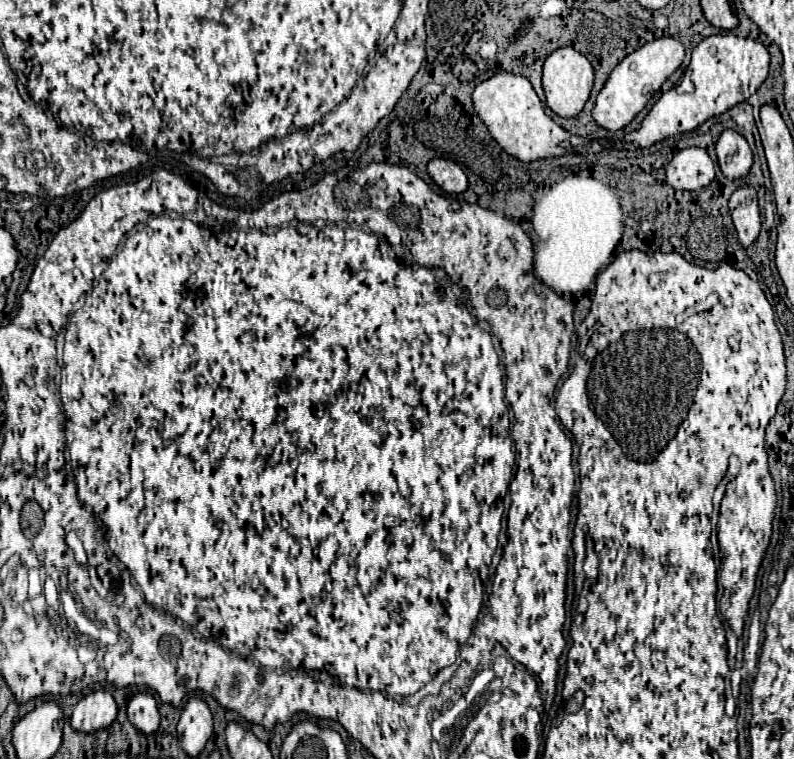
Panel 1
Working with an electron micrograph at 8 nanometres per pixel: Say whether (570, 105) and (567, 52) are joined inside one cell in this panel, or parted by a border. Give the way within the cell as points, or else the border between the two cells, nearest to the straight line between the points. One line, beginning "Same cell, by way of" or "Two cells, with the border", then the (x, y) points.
Same cell, by way of (567, 79)

